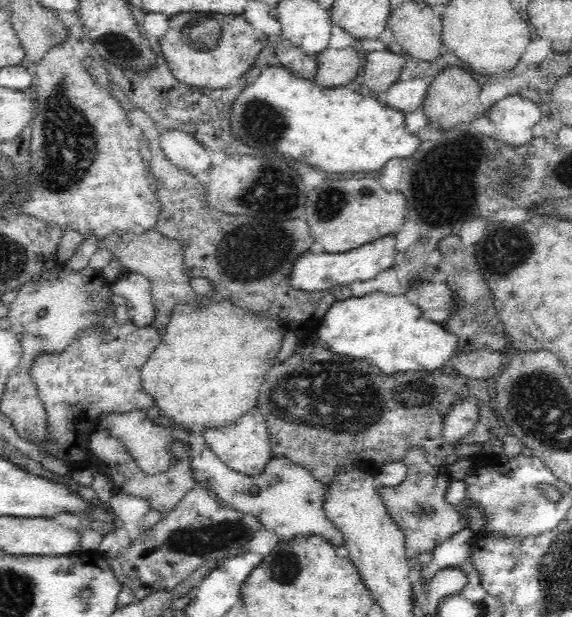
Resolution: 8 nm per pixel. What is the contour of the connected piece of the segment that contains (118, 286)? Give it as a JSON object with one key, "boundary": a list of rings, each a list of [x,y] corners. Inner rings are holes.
{"boundary":[[[125,271],[125,274],[109,283],[112,294],[125,298],[129,321],[137,328],[145,328],[153,323],[155,308],[152,290],[147,278]]]}

